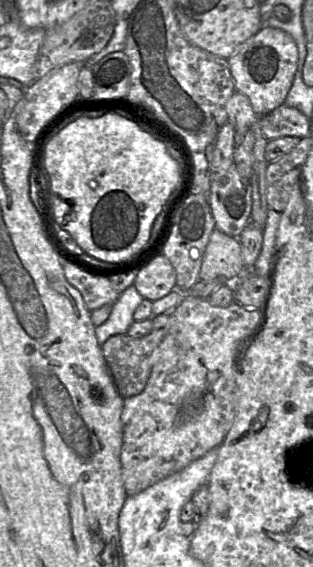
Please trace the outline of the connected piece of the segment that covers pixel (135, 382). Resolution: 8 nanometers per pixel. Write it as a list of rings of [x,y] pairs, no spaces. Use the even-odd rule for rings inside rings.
[[[169,313],[152,316],[152,330],[140,338],[132,338],[126,334],[110,337],[103,345],[101,351],[105,364],[117,388],[118,393],[125,399],[140,394],[148,381],[152,362],[152,352],[163,341],[169,330]]]

